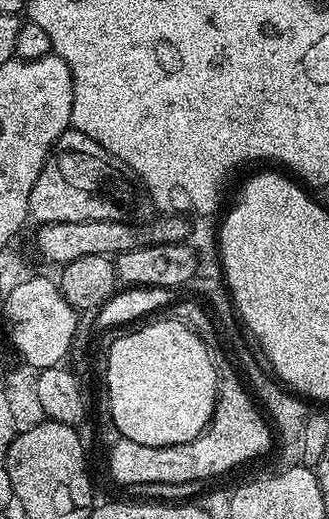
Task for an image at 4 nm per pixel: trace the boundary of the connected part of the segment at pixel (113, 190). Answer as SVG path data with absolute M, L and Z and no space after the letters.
M77 131L63 133L30 196L30 217L43 225L85 221L146 223L155 213L154 201L136 171L100 147L100 143Z

